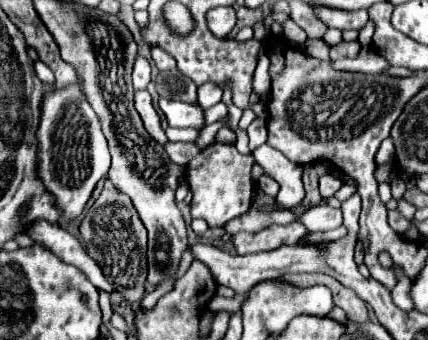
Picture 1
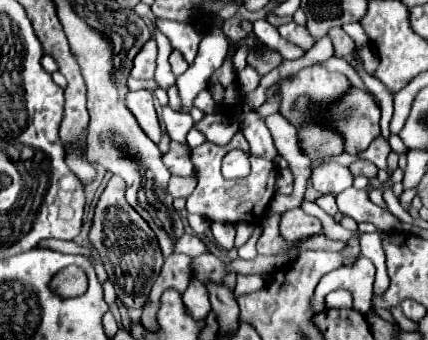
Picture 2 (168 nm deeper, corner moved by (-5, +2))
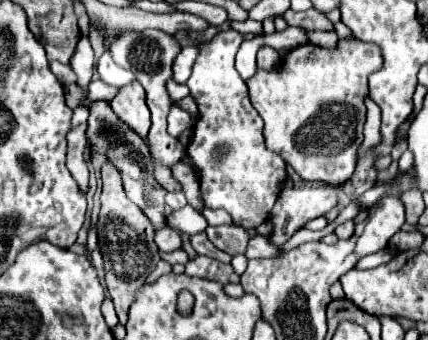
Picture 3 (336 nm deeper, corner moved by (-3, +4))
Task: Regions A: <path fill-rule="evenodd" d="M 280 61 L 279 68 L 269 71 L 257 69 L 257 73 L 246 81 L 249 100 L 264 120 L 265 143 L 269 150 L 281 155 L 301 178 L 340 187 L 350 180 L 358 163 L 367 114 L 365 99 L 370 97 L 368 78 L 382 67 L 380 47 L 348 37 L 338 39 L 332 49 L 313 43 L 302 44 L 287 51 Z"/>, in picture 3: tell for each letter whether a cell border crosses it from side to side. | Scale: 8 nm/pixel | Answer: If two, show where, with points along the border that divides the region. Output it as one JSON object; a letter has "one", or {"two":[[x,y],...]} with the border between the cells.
{"A":"one"}

